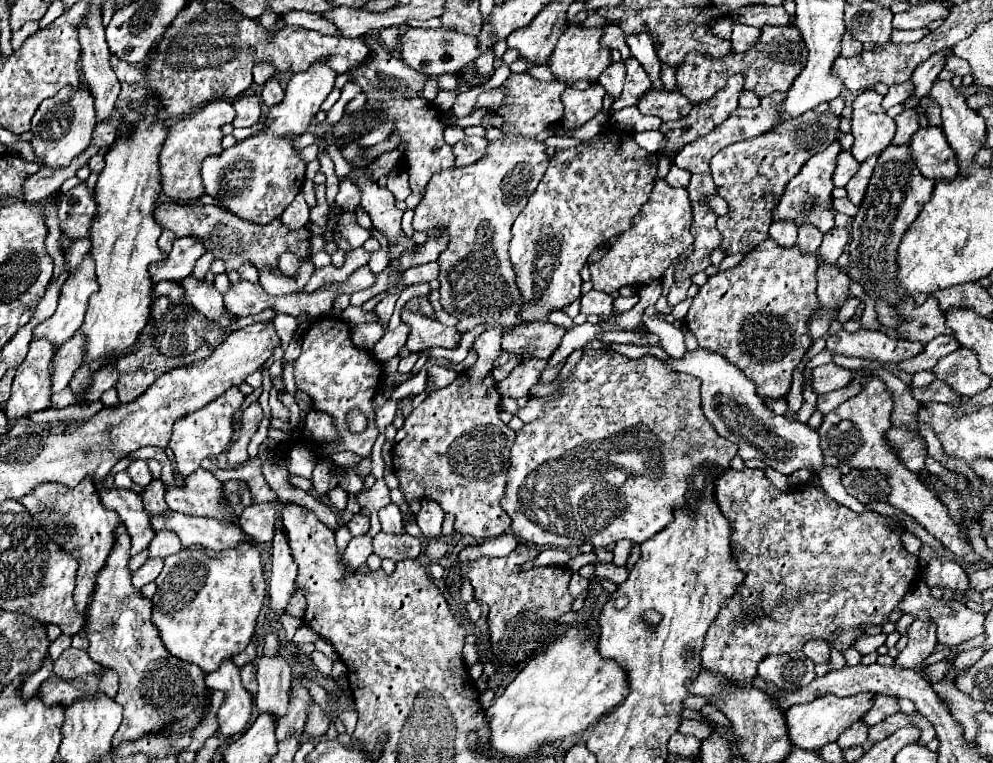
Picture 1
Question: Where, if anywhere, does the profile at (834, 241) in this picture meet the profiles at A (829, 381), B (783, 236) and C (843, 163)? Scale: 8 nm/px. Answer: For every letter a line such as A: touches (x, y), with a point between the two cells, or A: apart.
A: apart
B: apart
C: apart

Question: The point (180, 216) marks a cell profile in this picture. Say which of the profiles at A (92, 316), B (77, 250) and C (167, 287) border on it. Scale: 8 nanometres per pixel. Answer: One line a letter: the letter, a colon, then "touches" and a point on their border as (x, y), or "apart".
A: touches (154, 216)
B: apart
C: apart

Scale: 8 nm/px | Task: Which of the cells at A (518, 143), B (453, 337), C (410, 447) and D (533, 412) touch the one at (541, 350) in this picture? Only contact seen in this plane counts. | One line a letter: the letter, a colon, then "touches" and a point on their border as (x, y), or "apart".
A: touches (511, 325)
B: apart
C: touches (500, 338)
D: apart

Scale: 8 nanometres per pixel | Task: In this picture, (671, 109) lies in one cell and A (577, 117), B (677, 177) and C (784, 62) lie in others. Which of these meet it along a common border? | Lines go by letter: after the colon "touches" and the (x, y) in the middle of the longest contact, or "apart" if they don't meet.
A: apart
B: apart
C: touches (686, 97)

